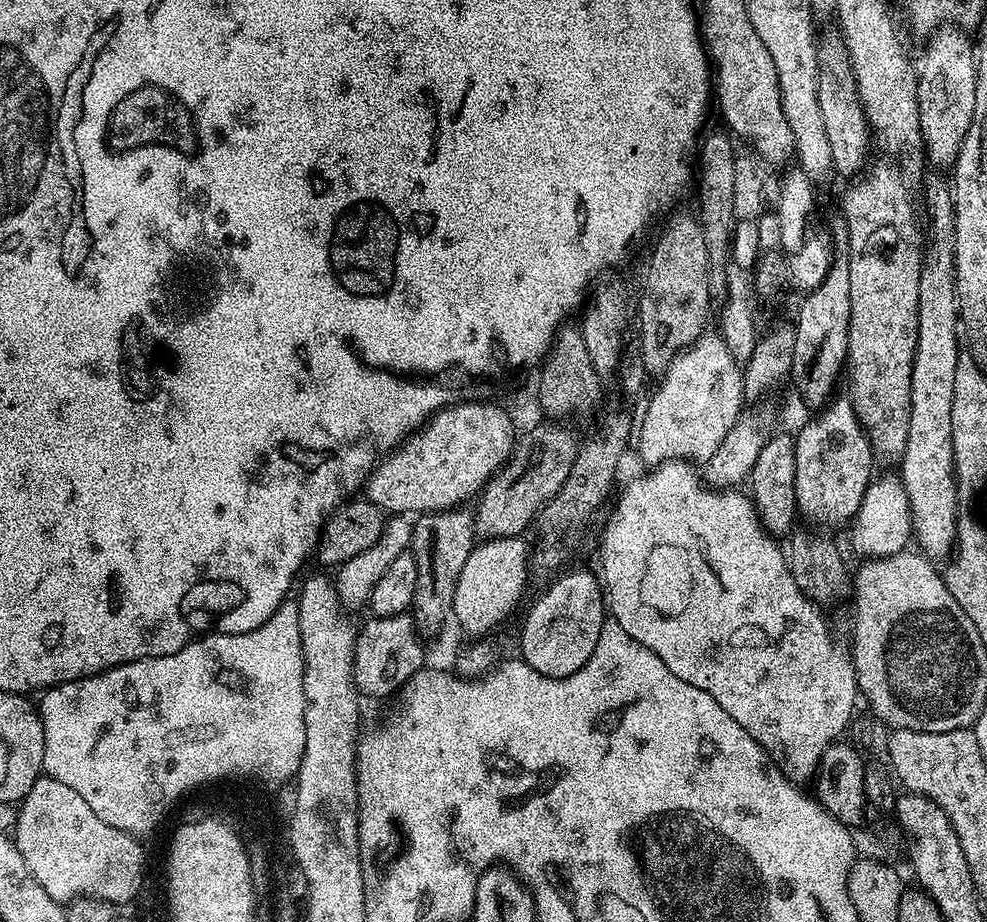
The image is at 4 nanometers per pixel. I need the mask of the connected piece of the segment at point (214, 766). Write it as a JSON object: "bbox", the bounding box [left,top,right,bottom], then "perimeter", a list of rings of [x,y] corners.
{"bbox":[38,599,306,838],"perimeter":[[[285,599],[274,610],[274,614],[266,622],[262,622],[262,626],[258,626],[252,632],[243,632],[242,634],[226,634],[218,632],[215,634],[204,634],[199,638],[193,638],[188,641],[188,645],[182,650],[178,650],[174,654],[166,654],[165,656],[155,656],[154,658],[146,658],[145,660],[135,660],[129,664],[119,664],[117,668],[109,668],[107,672],[100,672],[97,676],[88,676],[85,680],[75,680],[69,684],[57,684],[55,688],[49,688],[43,693],[44,696],[38,700],[38,711],[40,713],[40,721],[44,727],[44,766],[43,771],[47,775],[52,776],[58,782],[62,782],[62,786],[70,786],[70,790],[75,790],[81,798],[86,802],[86,806],[90,806],[90,810],[94,810],[94,814],[98,814],[98,818],[102,818],[102,822],[106,822],[110,826],[114,826],[118,830],[127,832],[128,835],[137,838],[143,837],[143,832],[148,832],[156,823],[165,819],[164,804],[168,804],[168,800],[172,800],[177,793],[184,791],[188,785],[197,784],[197,781],[208,780],[208,777],[222,776],[225,773],[243,773],[247,770],[250,773],[263,774],[273,786],[279,784],[287,785],[289,783],[289,771],[293,769],[294,762],[298,756],[303,756],[304,743],[306,742],[306,726],[304,725],[304,655],[302,654],[302,646],[300,645],[300,623],[298,622],[299,603],[295,599]]]}

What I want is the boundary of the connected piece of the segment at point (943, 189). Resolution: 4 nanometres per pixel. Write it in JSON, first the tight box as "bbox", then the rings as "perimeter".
{"bbox":[899,175,962,557],"perimeter":[[[931,175],[929,178],[928,197],[925,200],[926,211],[932,219],[932,237],[927,237],[926,251],[920,265],[920,285],[918,286],[918,342],[917,349],[924,350],[928,340],[940,340],[924,356],[917,350],[914,354],[912,371],[912,389],[910,390],[910,442],[905,465],[899,477],[904,482],[906,498],[912,511],[912,535],[915,543],[920,543],[929,557],[947,557],[956,543],[956,517],[958,515],[958,497],[956,494],[956,474],[954,471],[954,405],[956,402],[956,382],[962,351],[956,345],[958,332],[958,301],[956,298],[956,252],[954,251],[954,226],[956,210],[954,192],[945,178]]]}

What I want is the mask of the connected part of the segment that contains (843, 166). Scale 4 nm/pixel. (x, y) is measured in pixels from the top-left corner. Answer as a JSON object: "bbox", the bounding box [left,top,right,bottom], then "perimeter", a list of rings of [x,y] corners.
{"bbox":[816,32,869,177],"perimeter":[[[838,32],[821,35],[816,50],[818,58],[818,110],[822,110],[822,124],[826,126],[826,142],[830,142],[832,167],[837,173],[855,177],[866,168],[864,159],[869,159],[865,121],[857,105],[855,91],[849,75],[845,47]]]}

